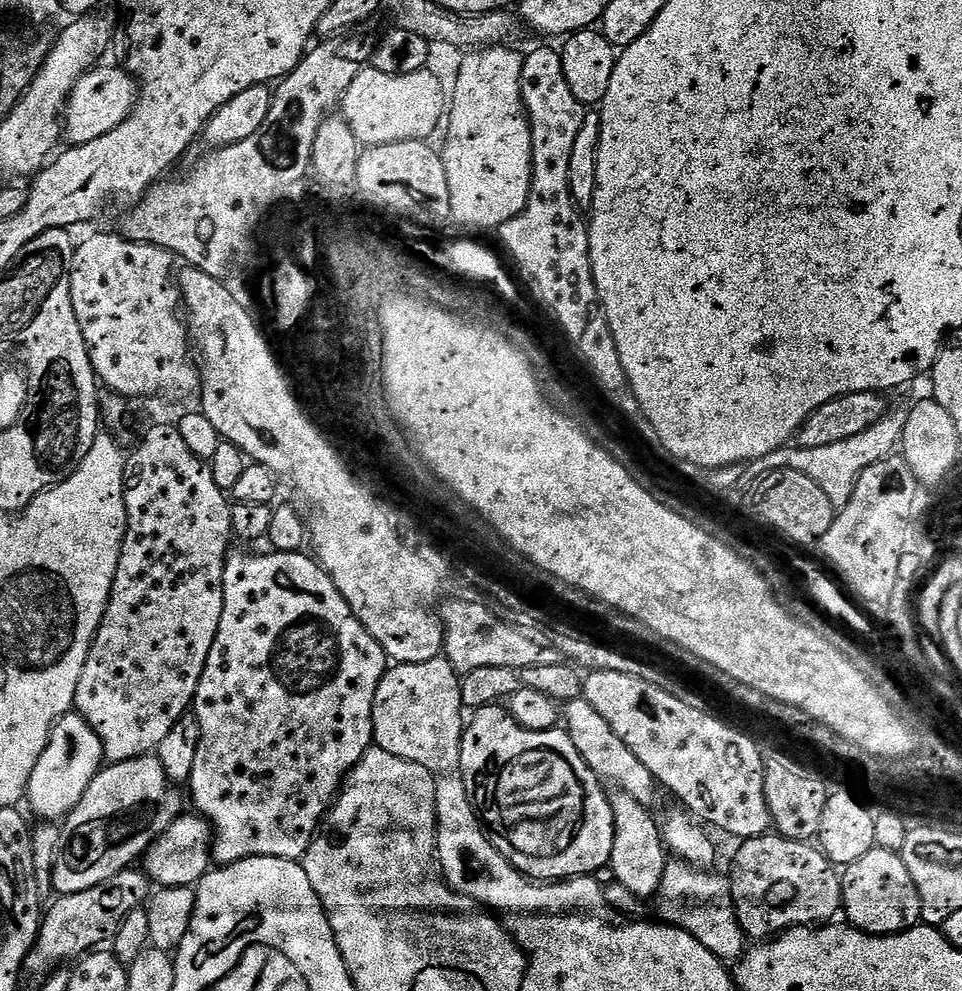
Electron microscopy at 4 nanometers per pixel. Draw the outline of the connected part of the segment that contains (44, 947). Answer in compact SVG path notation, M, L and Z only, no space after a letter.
M135 867L122 870L114 874L114 878L106 878L106 882L98 882L98 886L90 886L90 890L78 890L78 894L57 895L51 901L52 905L47 905L40 922L40 933L36 935L34 946L24 963L24 972L40 972L48 974L53 970L64 966L67 960L71 962L79 961L88 955L89 952L107 945L118 934L118 926L126 922L126 914L130 914L134 909L141 907L150 895L150 881L143 870Z

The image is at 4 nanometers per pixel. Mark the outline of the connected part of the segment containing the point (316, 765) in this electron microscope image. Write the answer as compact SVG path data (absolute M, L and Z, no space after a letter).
M268 550L265 556L247 556L244 552L233 551L224 562L222 622L218 622L218 634L214 638L214 646L210 646L206 670L202 670L194 701L194 714L202 726L202 738L198 742L198 754L194 754L194 770L190 770L190 778L186 782L191 807L192 804L196 807L193 809L208 821L212 829L212 858L220 866L259 856L303 861L329 808L335 804L342 785L347 781L348 773L374 744L372 703L374 694L390 667L388 655L384 653L382 646L378 646L378 642L374 642L362 622L358 622L327 572L311 555L304 555L303 551Z

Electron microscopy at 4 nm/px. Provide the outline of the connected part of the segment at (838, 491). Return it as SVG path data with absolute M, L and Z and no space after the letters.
M903 407L895 408L885 412L883 418L874 422L874 426L870 426L870 430L862 430L862 434L854 434L854 438L834 442L834 446L797 447L796 456L777 454L767 457L766 464L769 464L767 467L772 470L789 468L798 470L798 474L806 474L806 478L810 478L823 490L826 498L830 498L830 502L837 510L842 509L850 502L854 494L854 486L858 486L858 478L862 478L862 470L874 466L874 462L882 462L901 447L908 414Z

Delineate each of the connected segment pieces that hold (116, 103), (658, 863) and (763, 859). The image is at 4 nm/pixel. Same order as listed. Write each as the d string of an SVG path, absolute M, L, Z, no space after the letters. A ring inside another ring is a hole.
M97 66L80 79L68 96L68 107L64 114L64 130L69 145L94 142L102 134L110 134L132 113L136 107L138 81L131 72L120 68Z
M616 790L611 793L610 799L614 810L614 850L610 872L616 875L613 876L615 883L621 884L634 897L655 897L660 891L664 871L670 862L661 825L658 820L656 824L652 817L653 809L642 806L638 798Z
M779 834L755 836L739 845L736 857L732 860L732 897L736 907L736 917L742 926L745 937L756 942L764 942L775 938L787 928L802 928L805 926L820 926L831 921L835 912L841 911L842 876L837 865L833 864L815 843L802 840L785 840Z

